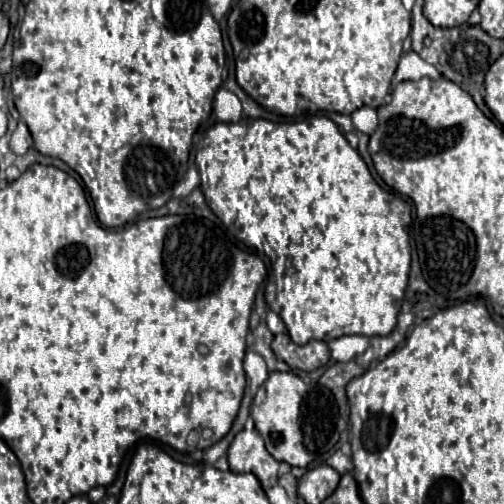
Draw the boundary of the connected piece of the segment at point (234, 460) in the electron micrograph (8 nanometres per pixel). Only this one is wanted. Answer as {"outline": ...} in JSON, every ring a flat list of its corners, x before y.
{"outline":[[256,428,240,430,230,448,228,462,232,472,252,472,262,482,264,490,278,482,278,460,266,450,262,434]]}

